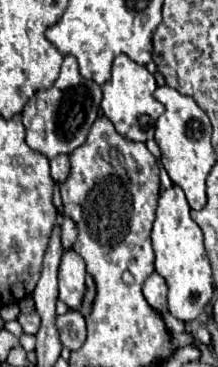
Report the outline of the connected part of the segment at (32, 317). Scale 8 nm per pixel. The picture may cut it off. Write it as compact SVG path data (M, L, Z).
M33 311L33 313L19 313L19 317L17 317L17 321L21 323L21 327L23 327L23 331L25 333L37 333L37 329L39 329L39 317L37 317L37 313Z

